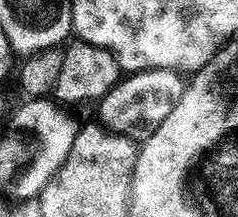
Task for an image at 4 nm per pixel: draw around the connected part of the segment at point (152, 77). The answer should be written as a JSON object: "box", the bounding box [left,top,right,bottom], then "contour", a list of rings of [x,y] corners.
{"box":[98,67,185,139],"contour":[[[154,67],[151,71],[137,71],[120,78],[119,82],[98,100],[98,122],[116,135],[127,135],[130,139],[147,139],[165,117],[173,113],[185,88],[185,79],[179,71],[169,71],[165,67]]]}

